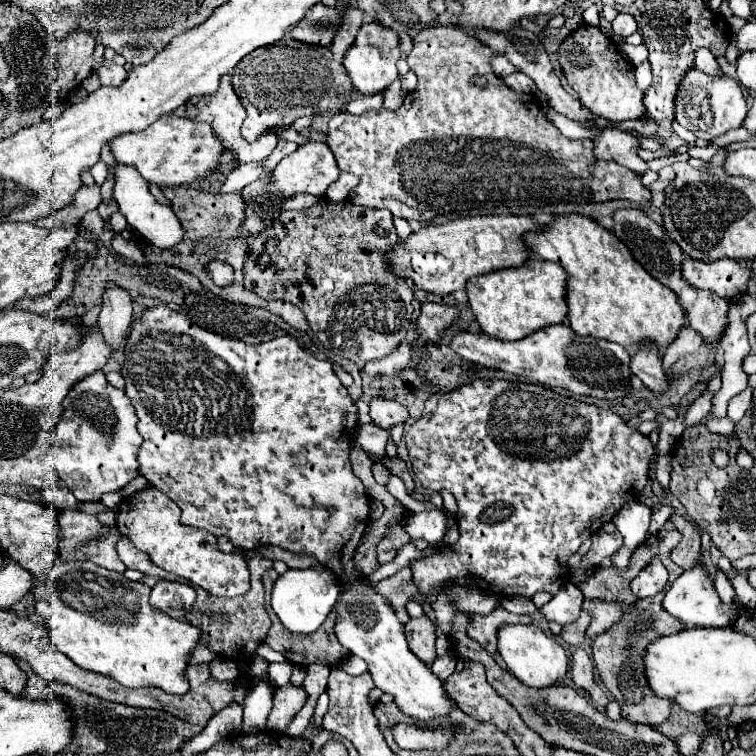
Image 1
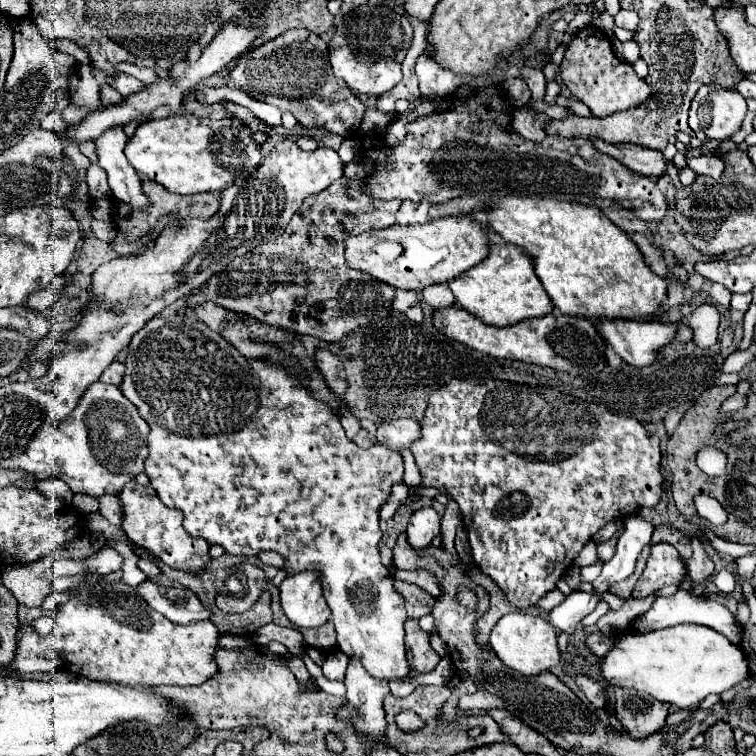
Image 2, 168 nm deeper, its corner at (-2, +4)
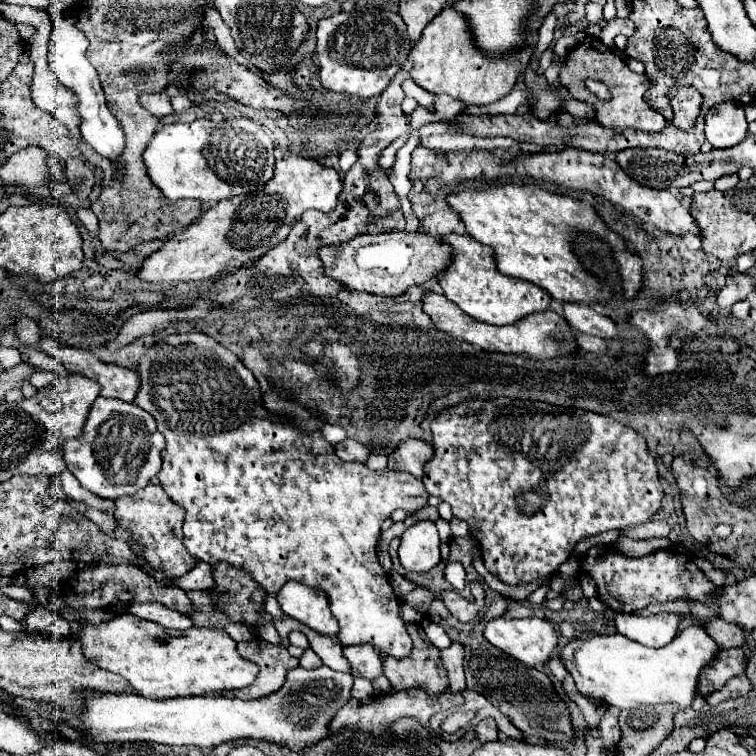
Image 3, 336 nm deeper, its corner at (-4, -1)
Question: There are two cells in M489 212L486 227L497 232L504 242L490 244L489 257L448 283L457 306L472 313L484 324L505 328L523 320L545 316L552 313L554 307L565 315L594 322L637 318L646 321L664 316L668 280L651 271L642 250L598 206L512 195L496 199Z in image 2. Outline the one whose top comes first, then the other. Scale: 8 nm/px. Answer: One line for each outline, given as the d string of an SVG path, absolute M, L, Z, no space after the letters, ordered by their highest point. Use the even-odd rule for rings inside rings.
M512 195L496 199L489 212L486 227L497 232L504 241L523 248L534 258L534 271L538 280L549 294L554 307L561 313L594 322L637 318L646 321L664 316L663 305L668 298L668 280L651 271L642 250L598 206Z
M507 241L490 244L489 257L473 265L473 268L467 269L467 272L463 272L461 276L451 280L448 285L453 291L458 307L464 308L465 311L484 321L484 324L492 325L495 328L505 328L523 320L545 316L552 313L554 309L549 294L534 271L534 258L528 255L523 248Z

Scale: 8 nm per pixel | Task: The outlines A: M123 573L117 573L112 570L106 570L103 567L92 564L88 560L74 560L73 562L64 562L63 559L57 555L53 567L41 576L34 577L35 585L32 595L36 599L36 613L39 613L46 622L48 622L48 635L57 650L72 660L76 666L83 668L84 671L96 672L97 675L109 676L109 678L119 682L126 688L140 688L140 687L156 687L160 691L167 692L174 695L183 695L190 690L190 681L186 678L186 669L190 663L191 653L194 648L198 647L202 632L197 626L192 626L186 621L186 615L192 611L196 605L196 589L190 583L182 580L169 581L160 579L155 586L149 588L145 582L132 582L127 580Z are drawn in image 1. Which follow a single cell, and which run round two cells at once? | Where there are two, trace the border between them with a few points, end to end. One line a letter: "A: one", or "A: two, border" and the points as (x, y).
A: two, border (152, 589), (148, 601), (154, 607), (171, 617), (185, 620)

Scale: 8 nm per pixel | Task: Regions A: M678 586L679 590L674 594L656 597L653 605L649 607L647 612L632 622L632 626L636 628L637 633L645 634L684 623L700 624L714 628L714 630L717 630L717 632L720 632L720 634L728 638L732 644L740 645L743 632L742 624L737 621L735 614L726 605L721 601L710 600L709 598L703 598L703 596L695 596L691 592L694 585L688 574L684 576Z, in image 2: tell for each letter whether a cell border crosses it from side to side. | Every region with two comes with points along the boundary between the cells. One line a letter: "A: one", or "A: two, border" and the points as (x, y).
A: one

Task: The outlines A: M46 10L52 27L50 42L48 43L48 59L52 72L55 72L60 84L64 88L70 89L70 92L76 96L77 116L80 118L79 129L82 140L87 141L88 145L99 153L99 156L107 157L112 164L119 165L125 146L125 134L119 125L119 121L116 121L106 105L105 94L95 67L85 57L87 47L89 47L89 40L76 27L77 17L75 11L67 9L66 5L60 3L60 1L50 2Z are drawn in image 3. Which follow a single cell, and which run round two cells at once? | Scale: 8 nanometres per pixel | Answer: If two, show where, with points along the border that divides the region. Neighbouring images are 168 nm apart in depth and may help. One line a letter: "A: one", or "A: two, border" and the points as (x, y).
A: one

